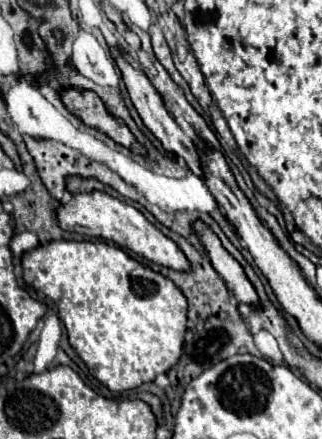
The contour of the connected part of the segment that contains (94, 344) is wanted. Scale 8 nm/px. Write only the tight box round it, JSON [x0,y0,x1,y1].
[23,240,187,392]

